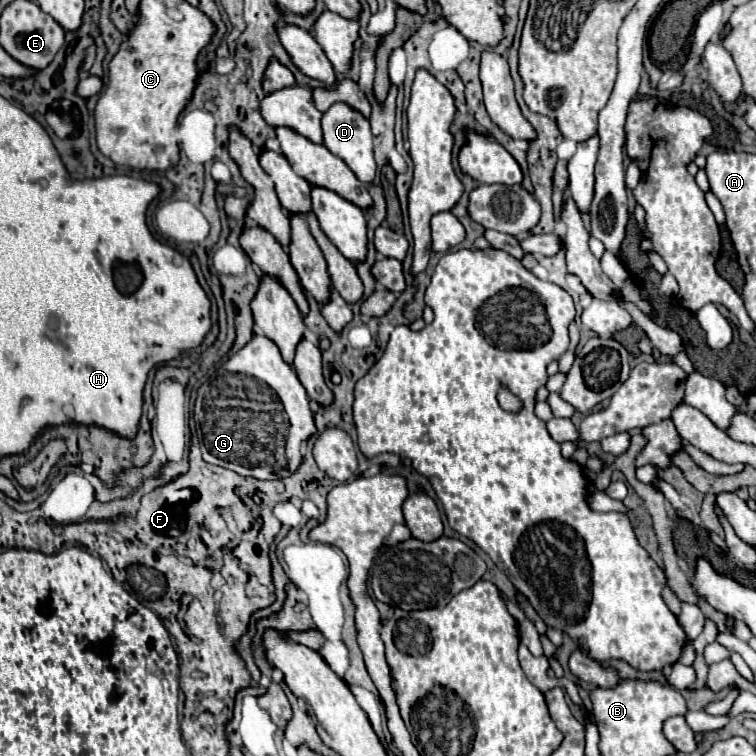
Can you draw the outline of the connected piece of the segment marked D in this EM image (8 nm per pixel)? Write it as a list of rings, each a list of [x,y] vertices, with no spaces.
[[[344,102],[332,104],[324,114],[322,114],[322,132],[324,132],[324,146],[342,158],[350,170],[364,182],[370,184],[376,172],[376,162],[374,162],[374,152],[372,152],[372,132],[370,132],[370,120],[354,110],[352,106]]]

